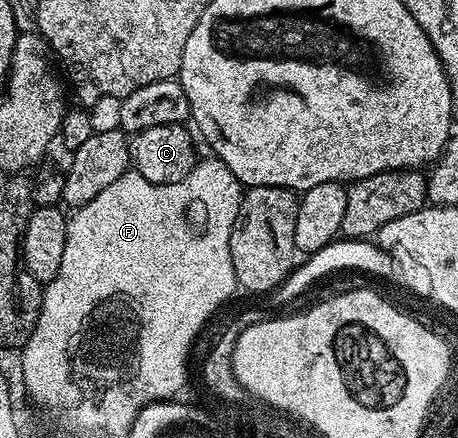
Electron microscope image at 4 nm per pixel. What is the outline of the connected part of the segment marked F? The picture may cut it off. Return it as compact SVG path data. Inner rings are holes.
M219 159L211 160L197 160L185 178L169 185L150 183L135 171L123 173L118 179L114 179L114 183L110 183L110 187L106 187L106 191L94 195L90 203L79 206L73 212L76 214L68 217L66 252L62 254L62 267L58 267L58 275L54 275L54 279L47 282L43 290L40 306L44 308L44 316L36 321L32 334L28 336L28 342L24 344L19 354L24 389L33 402L48 401L48 397L80 397L80 389L76 389L76 385L80 385L80 377L88 373L88 365L116 365L116 369L124 369L124 365L132 365L128 373L144 381L144 393L140 393L140 397L161 397L161 394L172 393L172 390L180 385L185 364L190 360L190 356L185 352L189 340L201 336L200 328L211 319L212 312L238 289L234 263L230 255L230 235L234 227L234 219L240 210L242 186L236 180L236 176Z

